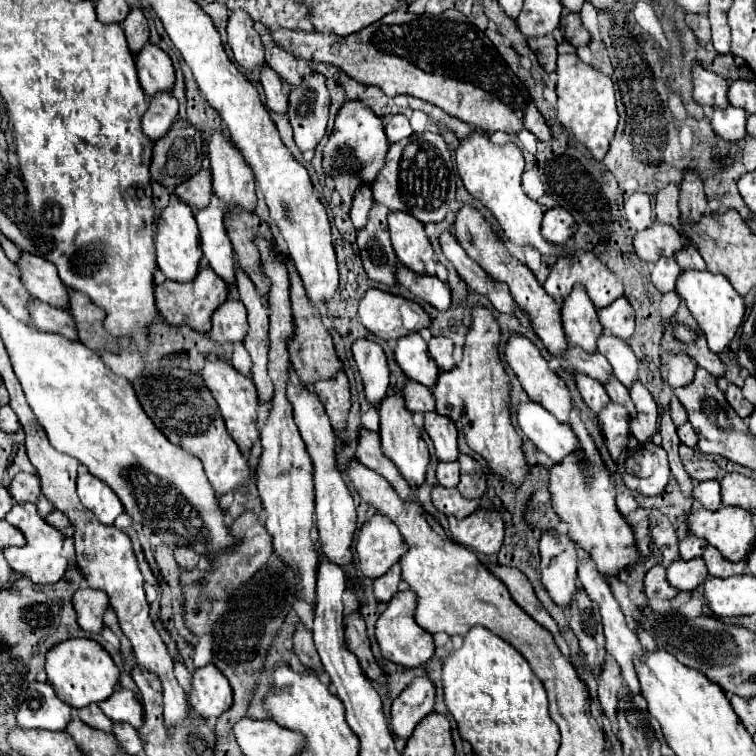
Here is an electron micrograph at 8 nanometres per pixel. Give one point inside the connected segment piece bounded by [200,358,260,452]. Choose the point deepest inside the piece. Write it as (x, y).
(236, 395)

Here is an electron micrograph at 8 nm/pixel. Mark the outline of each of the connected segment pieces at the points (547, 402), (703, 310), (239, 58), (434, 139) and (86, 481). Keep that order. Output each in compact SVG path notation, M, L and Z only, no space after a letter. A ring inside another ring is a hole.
M512 336L510 342L508 342L508 346L506 346L506 360L508 360L510 368L514 370L514 374L518 376L518 380L520 380L522 388L526 390L528 398L534 400L534 402L538 402L550 414L554 414L558 422L568 424L568 416L570 416L570 410L572 410L570 390L568 390L566 382L560 380L558 374L548 368L548 362L542 358L540 350L530 340L526 340L522 336Z
M686 270L684 274L680 274L680 278L676 282L676 292L682 296L690 314L694 316L694 320L706 334L710 350L716 354L726 350L730 346L736 330L740 328L740 324L744 320L744 312L746 312L744 300L738 296L738 292L732 288L732 284L722 274L712 274L708 270L704 270L704 272Z
M234 10L228 18L228 44L234 60L248 70L258 70L264 64L264 48L254 20L244 10Z
M404 114L390 116L386 120L386 136L390 142L386 164L372 184L374 200L384 204L388 210L410 212L422 224L444 220L448 208L454 202L456 174L452 154L440 134L422 132L412 134L412 126ZM406 138L406 140L402 140Z
M80 474L78 476L78 498L84 508L92 510L102 524L112 524L118 514L124 512L118 496L96 476Z

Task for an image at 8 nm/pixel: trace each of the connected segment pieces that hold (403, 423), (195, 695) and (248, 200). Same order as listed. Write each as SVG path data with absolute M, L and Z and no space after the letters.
M402 394L386 396L380 404L380 440L384 454L396 464L396 468L402 472L402 476L412 484L420 486L424 482L424 472L428 466L428 446L420 436L420 428L412 422L412 412L404 406Z
M206 664L204 668L198 668L192 674L190 704L204 718L218 718L232 706L230 682L214 664Z
M216 130L210 136L208 156L212 166L214 194L224 200L226 206L242 206L248 212L254 212L254 174L226 132Z

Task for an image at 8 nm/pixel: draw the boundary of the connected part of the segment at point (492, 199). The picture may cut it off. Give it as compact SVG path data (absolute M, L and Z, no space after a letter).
M472 130L466 138L460 140L460 146L456 148L456 164L466 190L496 216L498 224L504 230L504 236L510 242L522 246L532 244L542 254L548 254L552 250L552 244L548 244L540 234L542 208L522 190L520 176L524 172L524 158L522 150L514 142L506 142L500 146L494 144L486 132Z

